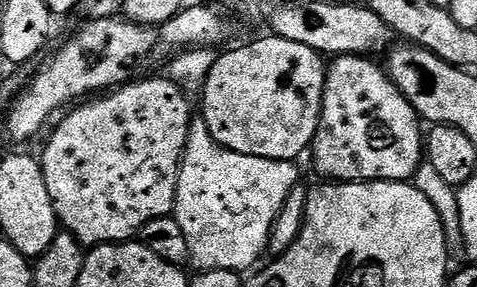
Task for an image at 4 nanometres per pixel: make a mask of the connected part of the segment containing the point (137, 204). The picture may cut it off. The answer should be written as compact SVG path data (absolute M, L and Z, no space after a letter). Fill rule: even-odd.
M164 77L165 79L143 78L133 80L119 88L113 89L111 92L105 93L103 96L97 97L95 100L85 101L83 104L69 109L55 123L55 126L57 125L56 131L49 136L48 143L44 146L44 154L42 153L40 158L40 167L44 169L46 188L50 192L50 200L54 204L54 212L56 213L59 225L67 233L73 234L85 247L91 248L94 246L131 242L139 235L143 226L150 224L150 220L167 218L175 211L180 161L184 158L184 149L188 139L188 127L192 125L194 114L193 111L188 111L188 102L184 99L183 94L185 91L175 81L169 80L167 77Z

